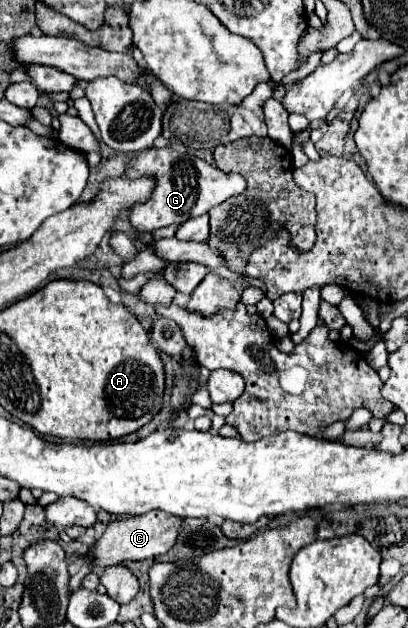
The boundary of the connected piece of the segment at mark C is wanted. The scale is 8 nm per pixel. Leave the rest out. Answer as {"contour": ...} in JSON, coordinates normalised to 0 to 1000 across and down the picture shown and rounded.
{"contour":[[[365,814],[346,823],[311,823],[311,826],[272,830],[252,855],[238,861],[228,896],[267,903],[301,893],[341,893],[341,890],[370,890],[370,887],[400,884],[429,868],[444,836],[449,836],[444,823],[404,820],[404,814]]]}

